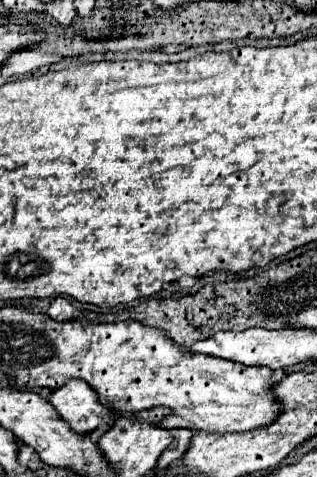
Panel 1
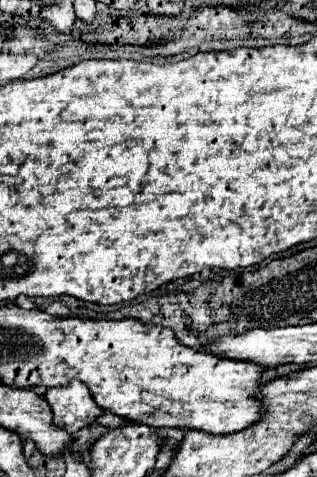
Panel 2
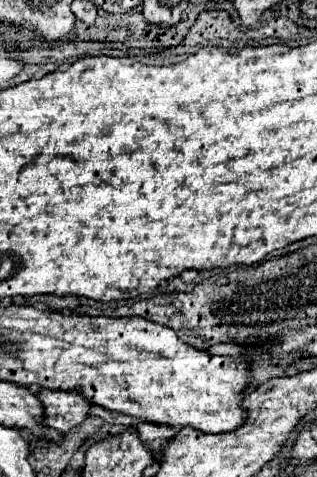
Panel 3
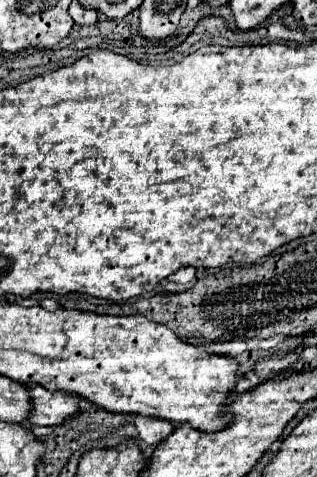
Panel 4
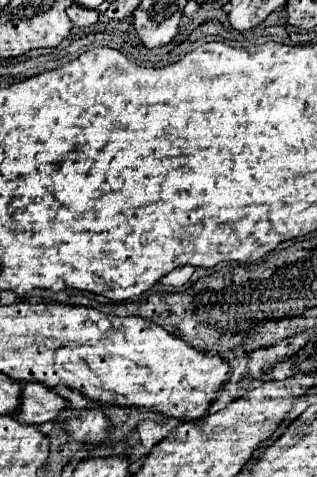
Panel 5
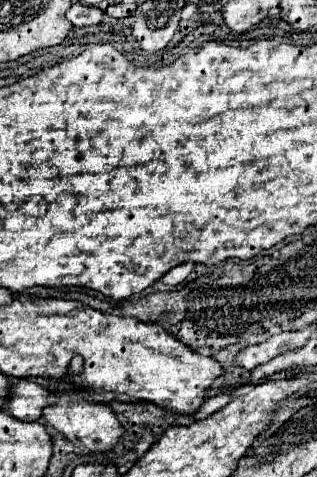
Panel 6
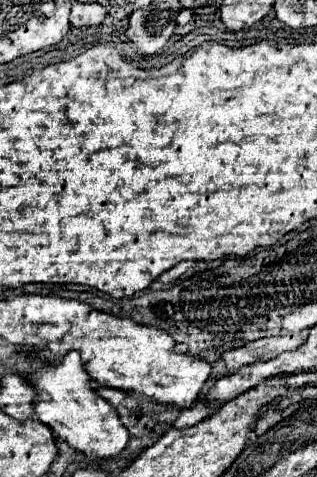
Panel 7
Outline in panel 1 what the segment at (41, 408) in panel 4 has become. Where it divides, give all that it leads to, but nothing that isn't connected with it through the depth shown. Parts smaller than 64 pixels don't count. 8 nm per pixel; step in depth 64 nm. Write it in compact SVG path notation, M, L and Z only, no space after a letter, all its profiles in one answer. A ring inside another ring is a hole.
M68 380L62 388L52 392L50 402L76 432L92 432L102 422L114 420L114 410L100 404L98 396L84 380Z

